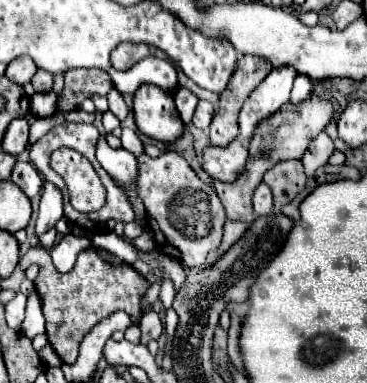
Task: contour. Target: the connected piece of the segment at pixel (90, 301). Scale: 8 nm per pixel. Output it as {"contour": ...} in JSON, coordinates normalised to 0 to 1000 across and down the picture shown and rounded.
{"contour":[[[95,645],[79,650],[74,666],[52,681],[63,708],[79,697],[79,687],[101,687],[112,697],[95,728],[95,755],[112,770],[134,896],[172,948],[204,948],[226,875],[308,812],[335,807],[368,838],[368,849],[379,843],[384,770],[406,755],[406,739],[357,692],[308,671],[302,661],[253,645],[232,650],[226,661],[215,661],[193,713],[161,713],[139,687],[134,661],[117,645]]]}

